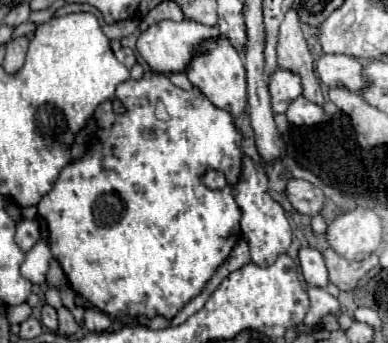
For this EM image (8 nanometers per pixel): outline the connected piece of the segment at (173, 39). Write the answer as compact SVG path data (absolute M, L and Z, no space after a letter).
M163 20L153 24L149 30L145 30L139 40L137 40L137 50L143 56L143 60L161 74L171 74L171 72L185 72L189 62L193 60L193 56L201 50L201 44L205 40L213 40L219 38L221 32L217 26L205 26L193 20L181 20L181 22L173 22L173 20Z

